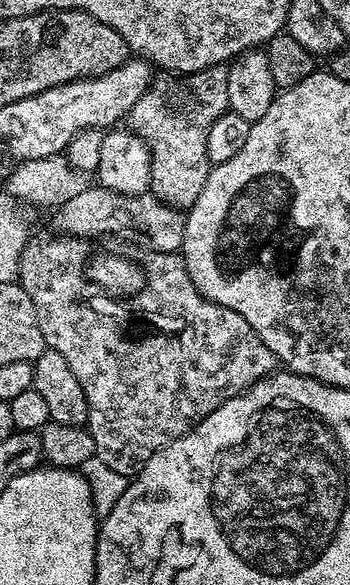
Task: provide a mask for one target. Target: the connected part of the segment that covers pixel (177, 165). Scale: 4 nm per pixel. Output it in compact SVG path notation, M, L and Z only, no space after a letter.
M212 65L203 71L195 71L181 76L157 75L153 82L139 95L135 105L127 114L127 125L132 132L143 139L151 155L151 183L150 190L159 201L172 205L175 209L188 210L189 206L199 199L199 191L207 183L210 163L207 159L207 131L211 131L211 123L219 119L219 115L227 112L227 75L225 65Z

